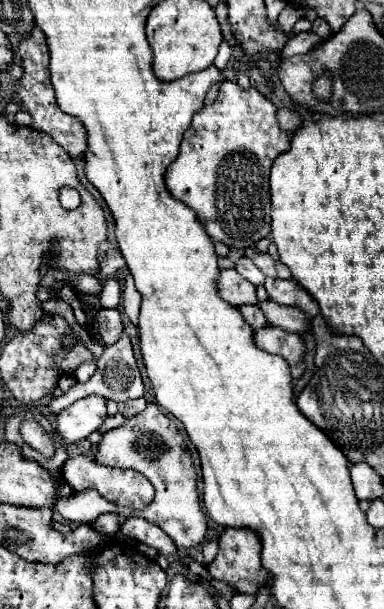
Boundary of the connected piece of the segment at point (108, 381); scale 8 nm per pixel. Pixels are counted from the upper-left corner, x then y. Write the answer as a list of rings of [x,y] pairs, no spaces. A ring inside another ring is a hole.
[[[124,332],[116,344],[112,346],[106,346],[104,348],[104,354],[100,356],[98,360],[98,368],[96,368],[96,374],[86,382],[86,384],[74,384],[68,392],[64,392],[62,396],[54,398],[48,408],[52,412],[62,412],[66,406],[74,404],[76,400],[88,396],[88,394],[100,394],[104,398],[110,398],[114,402],[124,402],[124,400],[130,400],[130,398],[142,398],[144,394],[144,384],[142,384],[142,376],[140,376],[140,370],[136,366],[136,358],[134,358],[134,352],[132,352],[132,344],[130,344],[130,336]]]

